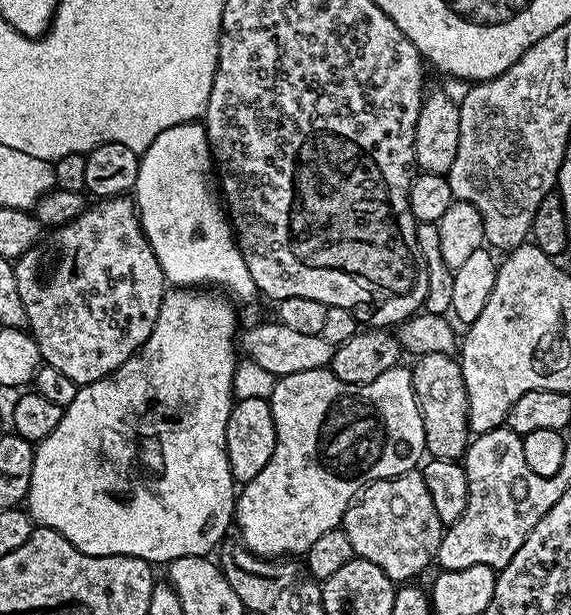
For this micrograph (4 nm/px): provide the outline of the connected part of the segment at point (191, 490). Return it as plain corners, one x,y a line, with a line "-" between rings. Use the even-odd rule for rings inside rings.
169,288
162,299
154,331
146,343
122,367
118,367
111,377
103,377
89,385
77,388
74,399
63,406
64,414
58,419
58,427
46,435
36,446
34,467
30,471
30,487
26,498
26,512
37,526
58,531
78,551
86,555
126,555
137,557
149,563
167,566
183,557
208,557
225,540
224,537
234,525
238,486
232,479
230,463
226,455
226,423
234,404
232,380
238,364
238,328
236,313
228,301
199,293
196,289

